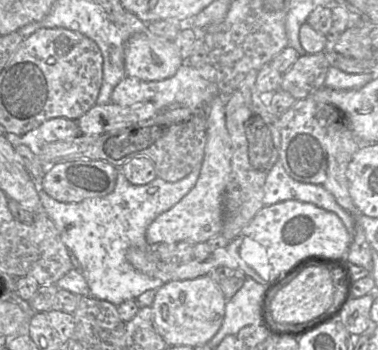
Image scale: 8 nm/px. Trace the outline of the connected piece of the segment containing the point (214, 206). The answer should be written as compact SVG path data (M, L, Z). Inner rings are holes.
M217 95L207 104L207 141L195 186L172 208L157 216L146 230L150 247L161 243L203 243L216 236L223 225L223 196L231 173L232 144L226 128L227 97Z

